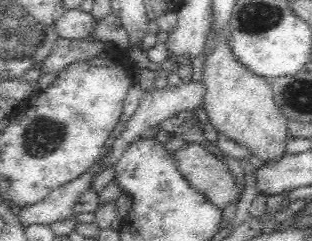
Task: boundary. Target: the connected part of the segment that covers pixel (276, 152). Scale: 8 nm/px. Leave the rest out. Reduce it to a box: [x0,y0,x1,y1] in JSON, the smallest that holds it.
[202,34,287,161]

